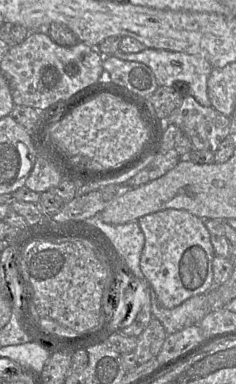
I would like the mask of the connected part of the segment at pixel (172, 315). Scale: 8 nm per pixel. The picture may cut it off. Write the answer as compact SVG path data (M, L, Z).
M146 285L144 291L146 295L148 293L150 295L153 317L160 321L167 335L192 325L198 325L206 315L211 313L206 294L193 296L175 308L166 309L158 302L154 290L149 285Z

